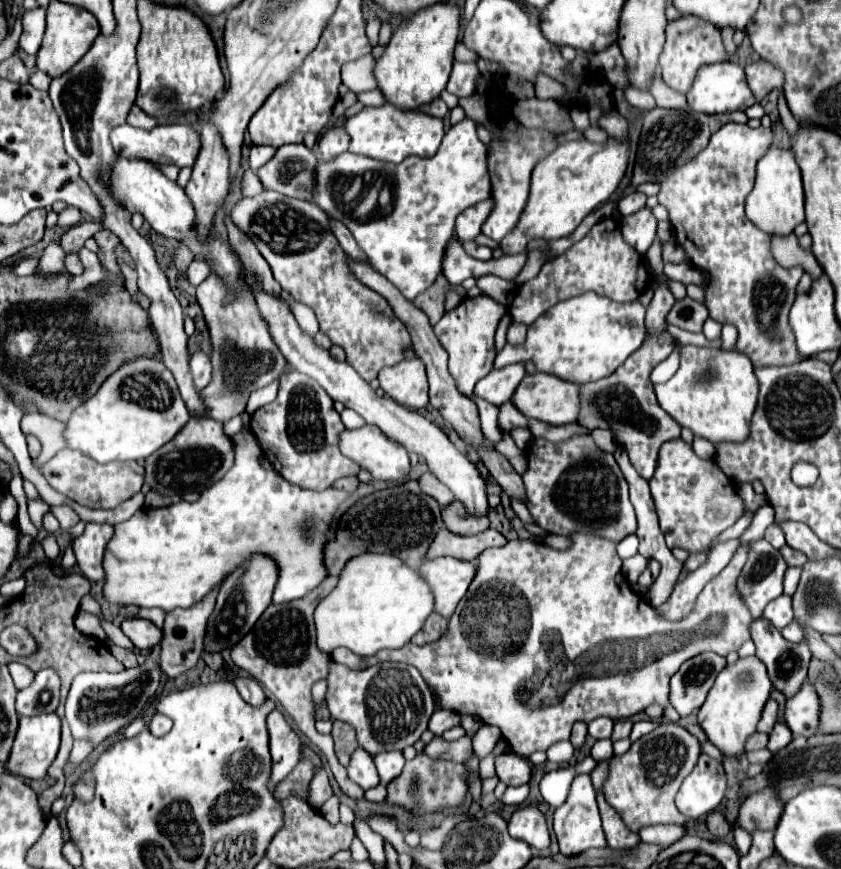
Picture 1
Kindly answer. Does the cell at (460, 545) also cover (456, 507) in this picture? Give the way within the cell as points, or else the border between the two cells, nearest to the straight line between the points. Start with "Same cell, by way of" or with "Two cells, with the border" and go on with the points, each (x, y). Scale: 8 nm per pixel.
Two cells, with the border (444, 527), (461, 536), (480, 534), (490, 528)

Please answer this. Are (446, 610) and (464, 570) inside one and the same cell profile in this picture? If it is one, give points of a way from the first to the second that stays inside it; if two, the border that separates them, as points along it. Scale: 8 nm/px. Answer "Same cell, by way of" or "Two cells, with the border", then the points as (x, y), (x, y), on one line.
Same cell, by way of (446, 599)

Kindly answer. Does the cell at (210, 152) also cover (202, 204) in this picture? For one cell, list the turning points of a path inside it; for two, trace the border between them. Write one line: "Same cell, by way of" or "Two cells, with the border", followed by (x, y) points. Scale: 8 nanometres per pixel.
Same cell, by way of (197, 176), (200, 190)

